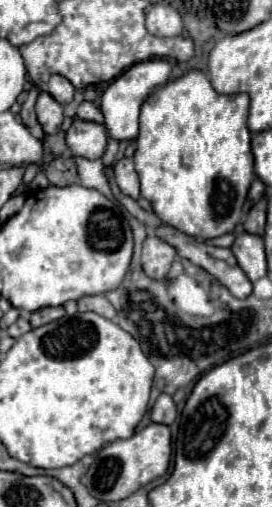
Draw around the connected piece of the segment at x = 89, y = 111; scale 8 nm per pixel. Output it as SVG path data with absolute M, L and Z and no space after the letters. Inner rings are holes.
M83 101L83 103L79 105L79 109L77 109L75 117L83 119L83 121L93 121L93 123L101 123L101 125L105 127L105 117L103 117L101 109L99 109L99 107L95 105L95 103L91 103L91 101Z

